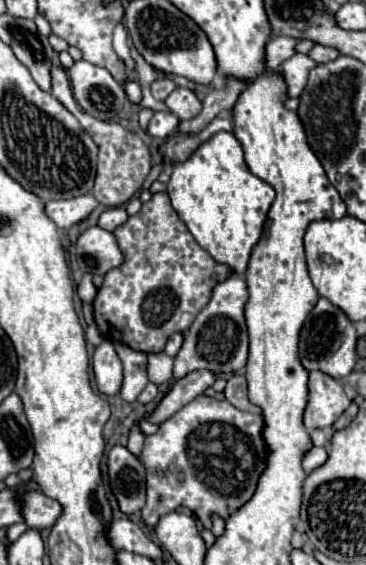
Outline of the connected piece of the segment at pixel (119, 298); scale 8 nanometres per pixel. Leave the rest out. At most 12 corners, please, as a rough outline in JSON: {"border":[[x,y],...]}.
{"border":[[166,192],[112,234],[94,300],[106,340],[146,354],[186,334],[232,274]]}

